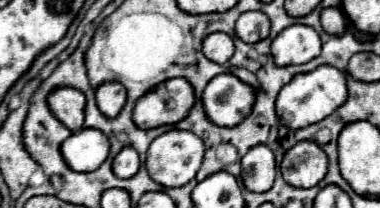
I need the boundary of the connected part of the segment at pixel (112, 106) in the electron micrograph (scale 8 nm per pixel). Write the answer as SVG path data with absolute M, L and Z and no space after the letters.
M110 81L110 83L102 83L98 89L96 89L96 103L98 103L98 109L108 117L108 119L114 119L124 103L126 103L126 87L116 83L116 81Z

